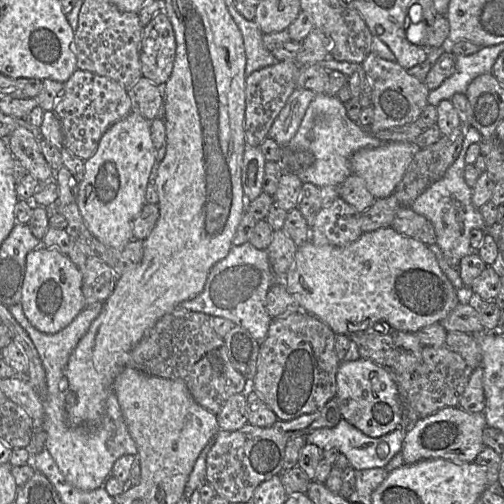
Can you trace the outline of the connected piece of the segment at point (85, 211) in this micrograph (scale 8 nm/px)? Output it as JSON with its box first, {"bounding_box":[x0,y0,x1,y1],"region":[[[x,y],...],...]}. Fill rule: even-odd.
{"bounding_box":[77,111,156,250],"region":[[[131,111],[103,134],[97,151],[85,161],[85,173],[79,183],[77,205],[89,230],[99,241],[122,250],[130,241],[137,240],[133,237],[133,221],[147,204],[146,189],[156,172],[151,121]]]}

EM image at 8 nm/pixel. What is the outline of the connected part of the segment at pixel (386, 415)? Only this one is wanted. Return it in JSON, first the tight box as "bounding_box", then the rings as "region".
{"bounding_box":[336,360,401,438],"region":[[[371,360],[342,361],[336,375],[341,416],[368,437],[379,438],[401,426],[401,403],[396,382],[384,367]]]}

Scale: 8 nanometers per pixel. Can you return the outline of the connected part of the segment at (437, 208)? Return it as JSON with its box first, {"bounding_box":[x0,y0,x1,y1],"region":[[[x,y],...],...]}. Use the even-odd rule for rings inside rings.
{"bounding_box":[410,126,489,269],"region":[[[472,126],[466,128],[462,149],[456,161],[447,169],[445,175],[418,196],[410,207],[415,213],[426,217],[433,224],[436,244],[447,262],[457,269],[464,256],[477,251],[470,245],[470,232],[473,229],[480,229],[484,233],[489,232],[489,227],[486,226],[480,210],[472,204],[473,188],[467,185],[464,178],[466,152],[471,144],[479,143],[481,139],[482,136],[477,129]]]}

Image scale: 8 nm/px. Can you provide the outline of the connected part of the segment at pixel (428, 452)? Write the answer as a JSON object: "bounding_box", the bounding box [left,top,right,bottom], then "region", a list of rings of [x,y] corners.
{"bounding_box":[400,407,487,465],"region":[[[446,407],[419,420],[405,433],[400,453],[404,464],[410,465],[427,459],[445,459],[458,463],[472,463],[485,447],[483,430],[487,427],[483,412],[468,413],[460,407]]]}

